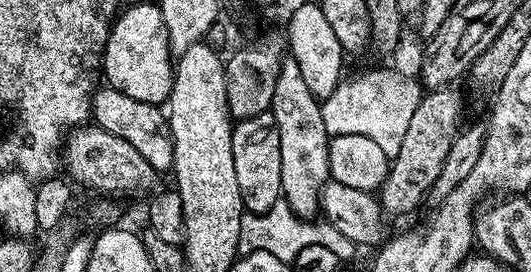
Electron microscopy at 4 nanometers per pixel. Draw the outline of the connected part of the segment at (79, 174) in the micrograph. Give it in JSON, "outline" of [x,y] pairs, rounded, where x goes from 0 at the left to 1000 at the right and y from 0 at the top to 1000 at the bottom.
{"outline":[[[186,463],[166,467],[134,474],[117,533],[117,618],[128,629],[130,665],[145,680],[168,676],[203,721],[264,721],[269,706],[284,710],[296,688],[298,640],[290,610],[282,610],[282,596],[275,596],[275,581],[267,581],[267,566],[260,566],[237,507],[222,507]]]}

